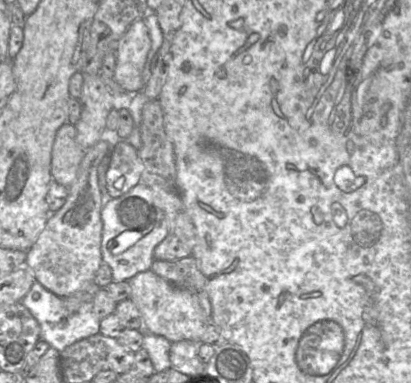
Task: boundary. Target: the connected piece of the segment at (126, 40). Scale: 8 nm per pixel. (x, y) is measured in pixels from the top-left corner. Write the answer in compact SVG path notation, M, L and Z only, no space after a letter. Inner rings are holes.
M143 19L134 21L115 45L115 84L126 94L144 89L142 73L151 49L151 37Z

